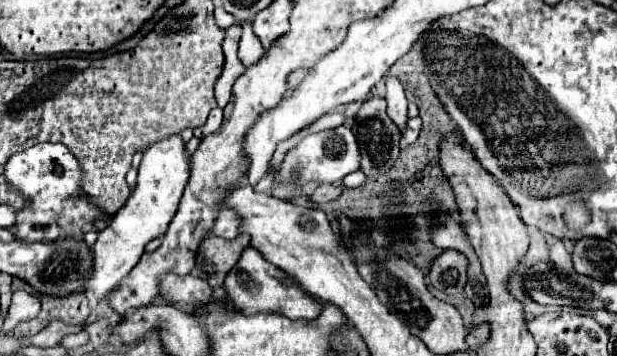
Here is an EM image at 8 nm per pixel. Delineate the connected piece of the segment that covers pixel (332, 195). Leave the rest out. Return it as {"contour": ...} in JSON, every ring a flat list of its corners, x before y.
{"contour":[[320,185,310,197,312,197,312,201,316,201,316,203,328,203,328,201,336,199,340,193,342,193,342,189,336,187,336,185]]}

